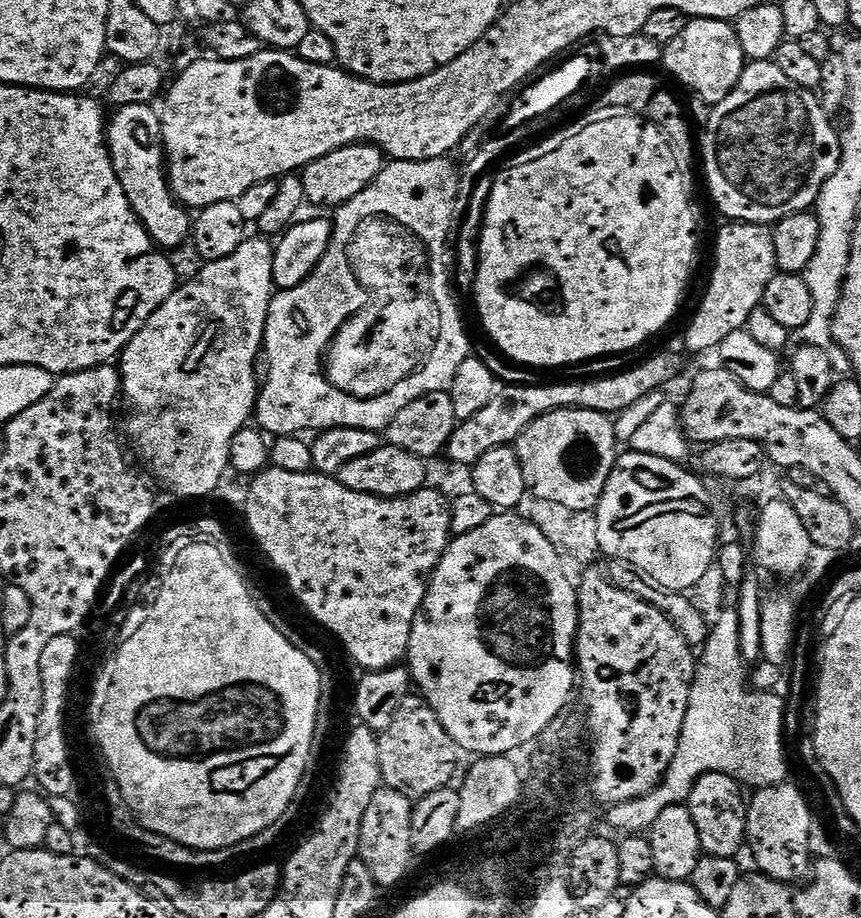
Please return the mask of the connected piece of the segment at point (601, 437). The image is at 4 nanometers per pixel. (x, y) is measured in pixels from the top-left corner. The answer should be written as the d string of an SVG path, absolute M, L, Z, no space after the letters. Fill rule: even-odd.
M575 407L559 408L557 412L547 412L546 415L539 416L514 445L524 467L530 492L538 498L556 502L572 511L591 512L596 509L618 455L616 428L611 422L613 421L601 412Z

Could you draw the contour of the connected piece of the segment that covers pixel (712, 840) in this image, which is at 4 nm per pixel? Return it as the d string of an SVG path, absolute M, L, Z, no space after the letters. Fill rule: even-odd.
M711 772L694 786L688 795L686 807L694 818L694 826L698 826L700 847L709 856L718 858L734 858L748 839L748 800L746 792L735 776L727 776L721 772Z

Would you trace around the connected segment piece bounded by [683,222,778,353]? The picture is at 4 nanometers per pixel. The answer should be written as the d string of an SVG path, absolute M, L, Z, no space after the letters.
M728 222L723 226L725 228L716 236L716 265L712 268L712 281L684 336L683 347L689 353L719 349L720 343L730 338L730 334L741 331L747 325L750 314L763 305L766 286L770 286L778 272L771 227L739 222Z

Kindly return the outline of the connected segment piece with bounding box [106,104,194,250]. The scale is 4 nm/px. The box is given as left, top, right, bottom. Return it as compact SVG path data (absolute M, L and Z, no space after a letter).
M125 104L115 109L116 113L111 113L106 124L108 134L108 147L112 153L112 165L122 182L122 190L126 190L126 198L130 206L136 211L136 216L144 223L144 229L152 236L152 240L161 249L180 248L185 243L189 243L193 217L189 209L181 204L172 193L172 185L168 179L168 169L166 167L166 153L164 151L164 125L159 111L155 112L152 104Z

